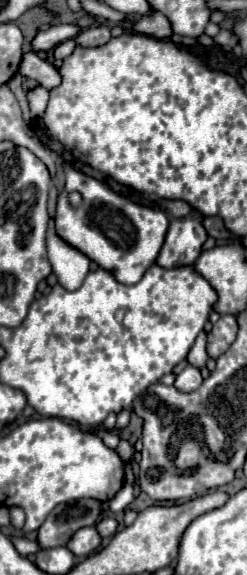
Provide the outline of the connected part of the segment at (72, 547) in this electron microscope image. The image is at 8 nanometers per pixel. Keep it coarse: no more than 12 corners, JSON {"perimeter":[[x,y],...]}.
{"perimeter":[[94,526],[80,528],[66,544],[76,556],[100,546]]}

